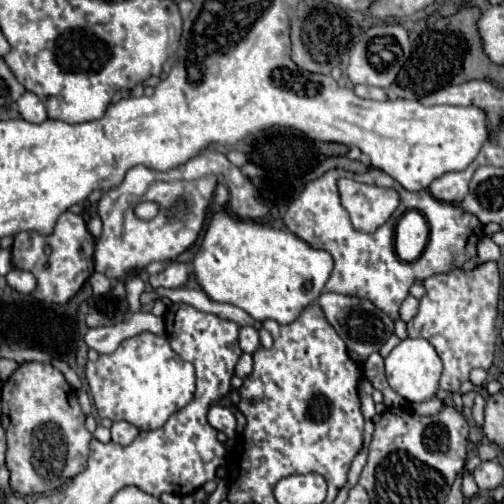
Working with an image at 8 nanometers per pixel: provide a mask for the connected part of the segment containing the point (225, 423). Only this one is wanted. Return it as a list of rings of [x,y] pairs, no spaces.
[[[212,405],[210,411],[208,411],[208,423],[218,429],[218,431],[224,431],[228,435],[228,443],[232,443],[232,439],[236,437],[234,429],[236,429],[236,417],[234,413],[228,409],[228,407],[222,407],[222,405]]]

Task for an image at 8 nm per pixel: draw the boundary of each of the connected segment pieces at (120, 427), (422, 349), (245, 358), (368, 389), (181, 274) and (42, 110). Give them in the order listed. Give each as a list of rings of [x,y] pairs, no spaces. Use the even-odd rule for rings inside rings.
[[[114,421],[112,425],[112,441],[118,443],[118,445],[128,445],[134,441],[134,437],[140,433],[138,427],[126,423],[126,421]]]
[[[406,337],[386,357],[386,379],[388,379],[390,387],[412,403],[420,403],[420,401],[434,397],[434,393],[438,391],[440,373],[442,373],[442,361],[440,361],[436,349],[426,339]]]
[[[244,353],[244,355],[240,357],[238,365],[236,365],[236,375],[242,377],[242,379],[246,379],[250,373],[252,373],[252,355]]]
[[[360,379],[360,401],[362,401],[362,409],[366,407],[366,411],[364,411],[366,419],[372,419],[376,415],[374,401],[372,401],[372,391],[374,391],[372,383],[368,379]]]
[[[170,263],[164,271],[158,275],[150,275],[150,285],[152,287],[166,287],[166,289],[176,289],[184,285],[188,279],[188,269],[182,263]]]
[[[24,93],[18,101],[18,113],[22,115],[22,119],[30,121],[30,123],[40,123],[46,119],[46,107],[42,105],[42,101],[34,95],[34,93]]]

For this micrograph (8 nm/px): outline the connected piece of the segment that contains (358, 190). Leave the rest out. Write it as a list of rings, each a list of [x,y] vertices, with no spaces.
[[[346,177],[338,179],[338,191],[352,225],[364,233],[372,233],[384,225],[400,205],[400,195],[394,189],[366,185]]]

